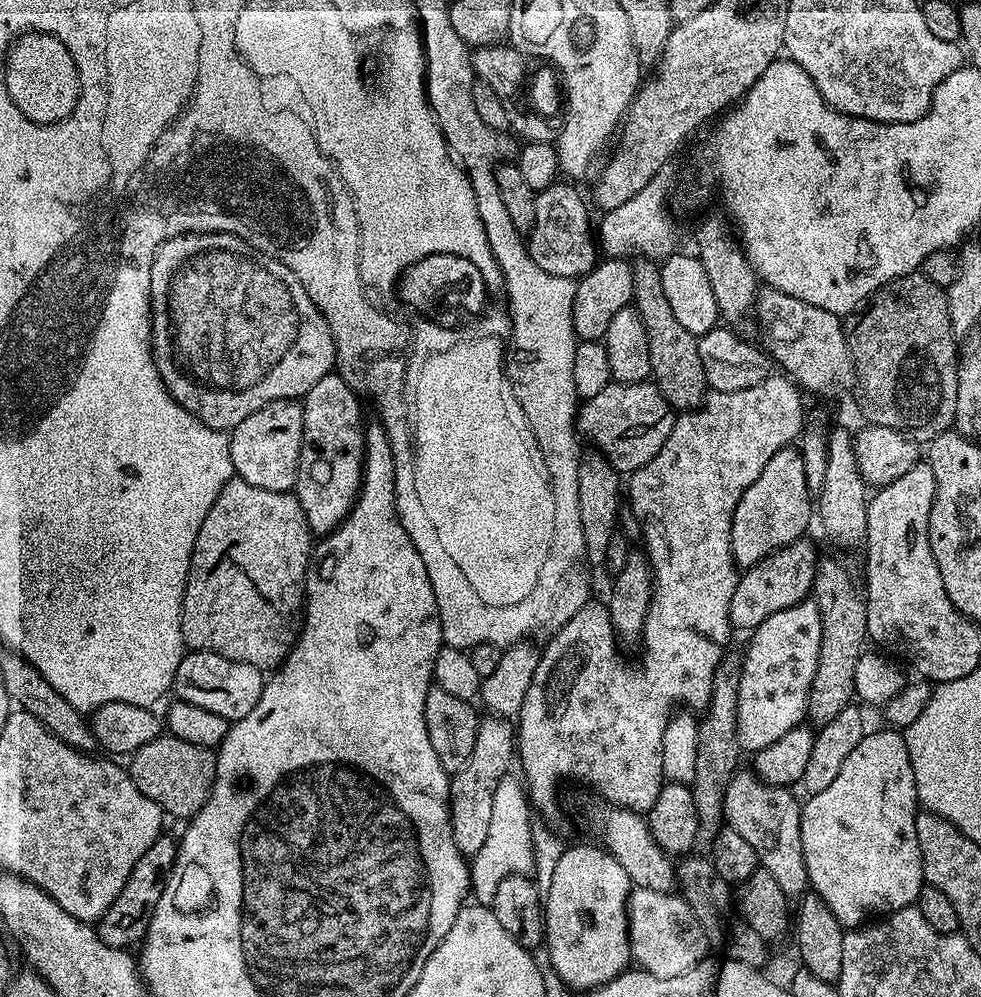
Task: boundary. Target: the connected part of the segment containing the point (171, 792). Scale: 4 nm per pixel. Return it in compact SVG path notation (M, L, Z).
M166 732L132 753L128 769L138 790L169 817L189 820L204 808L212 792L216 780L216 752Z

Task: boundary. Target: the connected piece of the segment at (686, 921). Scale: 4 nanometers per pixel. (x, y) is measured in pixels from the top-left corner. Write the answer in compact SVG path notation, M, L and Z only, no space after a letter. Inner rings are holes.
M633 887L632 893L628 896L628 937L632 947L633 961L643 971L658 978L678 978L678 974L686 974L686 970L702 963L707 957L704 955L710 952L706 934L702 930L698 918L694 918L694 910L690 910L684 897L676 892Z

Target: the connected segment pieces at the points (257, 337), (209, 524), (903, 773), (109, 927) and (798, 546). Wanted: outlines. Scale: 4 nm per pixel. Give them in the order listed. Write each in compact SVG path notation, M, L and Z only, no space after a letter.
M188 232L184 236L170 238L156 251L154 262L150 266L150 313L152 334L154 337L154 355L160 371L162 382L168 388L168 393L180 404L190 410L206 426L231 430L242 422L242 418L250 418L254 410L262 410L266 402L275 400L295 400L303 398L311 388L318 386L322 378L326 378L336 366L336 347L330 334L330 326L326 318L314 306L310 294L298 282L294 270L286 266L278 258L258 250L248 240L238 238L229 232Z
M233 478L222 486L222 494L210 506L210 514L206 514L206 522L202 522L202 530L198 530L198 538L194 542L194 554L190 558L188 581L184 587L184 609L182 610L182 634L185 645L189 649L202 652L217 652L231 660L246 662L261 670L275 670L283 664L292 647L295 646L306 615L306 581L310 561L314 556L314 533L306 522L306 514L302 514L302 506L292 492L275 492L262 490L262 486L250 486L250 482Z
M887 730L888 732L869 731L854 746L854 751L846 758L846 763L842 765L842 770L838 773L838 778L834 778L834 783L826 786L826 790L818 790L811 793L803 801L800 810L800 829L802 830L802 854L806 858L806 874L811 891L822 898L830 906L834 918L844 925L845 929L851 930L861 927L869 918L877 914L887 914L897 912L903 908L911 908L920 897L920 892L924 889L926 883L924 878L924 867L922 866L922 854L918 846L916 837L916 813L918 811L918 801L916 798L916 783L914 782L914 770L910 766L910 754L906 750L906 742L903 735L896 730Z
M161 834L154 842L154 846L150 846L150 850L146 850L146 854L142 854L142 858L134 866L132 876L126 882L122 894L95 925L96 932L102 938L102 942L106 942L106 946L131 949L132 944L139 945L148 935L148 927L156 918L158 900L164 896L166 882L170 878L172 867L176 862L177 849L178 844L175 839L171 840L168 834Z
M808 538L795 540L785 548L770 554L761 564L740 572L740 581L734 586L734 598L730 598L730 622L733 629L751 630L762 626L770 614L786 610L809 599L812 583L816 577L818 555Z

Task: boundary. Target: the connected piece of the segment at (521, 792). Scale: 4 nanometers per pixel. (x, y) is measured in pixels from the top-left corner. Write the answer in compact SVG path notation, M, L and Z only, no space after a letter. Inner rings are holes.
M509 774L498 782L498 790L494 790L494 807L490 817L490 830L488 831L486 842L482 845L482 850L471 859L470 862L470 892L475 903L492 905L494 894L498 890L498 882L507 876L526 876L533 871L535 866L534 846L531 842L533 809L521 777L516 774Z

